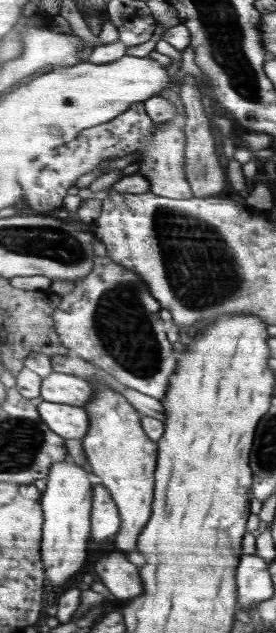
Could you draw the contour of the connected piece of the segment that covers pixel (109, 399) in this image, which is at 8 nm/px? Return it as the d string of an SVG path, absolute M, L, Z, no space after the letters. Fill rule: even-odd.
M91 383L96 389L92 400L84 405L89 416L89 429L83 436L83 450L95 481L111 495L119 513L120 528L115 545L119 551L135 550L135 543L151 518L157 464L157 442L151 441L140 422L137 410L118 391L106 385Z

